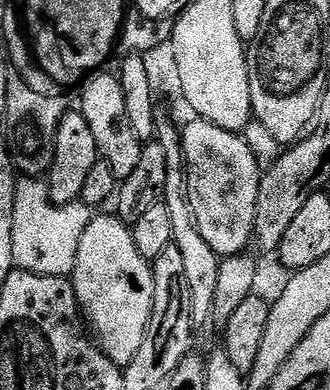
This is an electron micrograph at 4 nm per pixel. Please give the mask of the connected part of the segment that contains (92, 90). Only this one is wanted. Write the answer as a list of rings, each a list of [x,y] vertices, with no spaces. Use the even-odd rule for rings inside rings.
[[[95,72],[81,82],[80,112],[84,119],[88,119],[88,127],[92,127],[99,158],[110,164],[114,177],[124,179],[132,175],[132,171],[136,171],[136,163],[140,163],[144,143],[132,131],[132,123],[128,123],[128,107],[124,107],[124,87],[113,72],[106,72]]]

